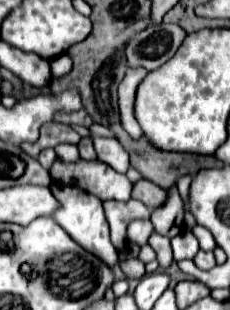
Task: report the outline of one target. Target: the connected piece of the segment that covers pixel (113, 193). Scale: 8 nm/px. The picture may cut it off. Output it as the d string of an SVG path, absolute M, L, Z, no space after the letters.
M60 158L54 160L50 166L50 176L54 182L62 184L74 184L100 200L130 200L132 182L120 174L114 172L108 164L102 164L100 160L78 160L78 162L62 162Z

